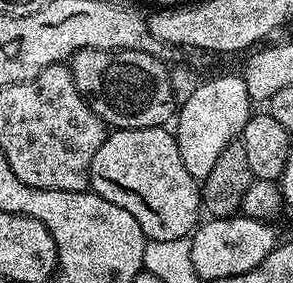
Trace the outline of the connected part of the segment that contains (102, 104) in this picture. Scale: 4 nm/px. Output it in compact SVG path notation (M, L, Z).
M80 49L72 54L70 68L85 103L101 117L105 126L113 130L158 129L167 126L178 109L168 78L169 66L164 66L158 58L159 56L137 49Z

